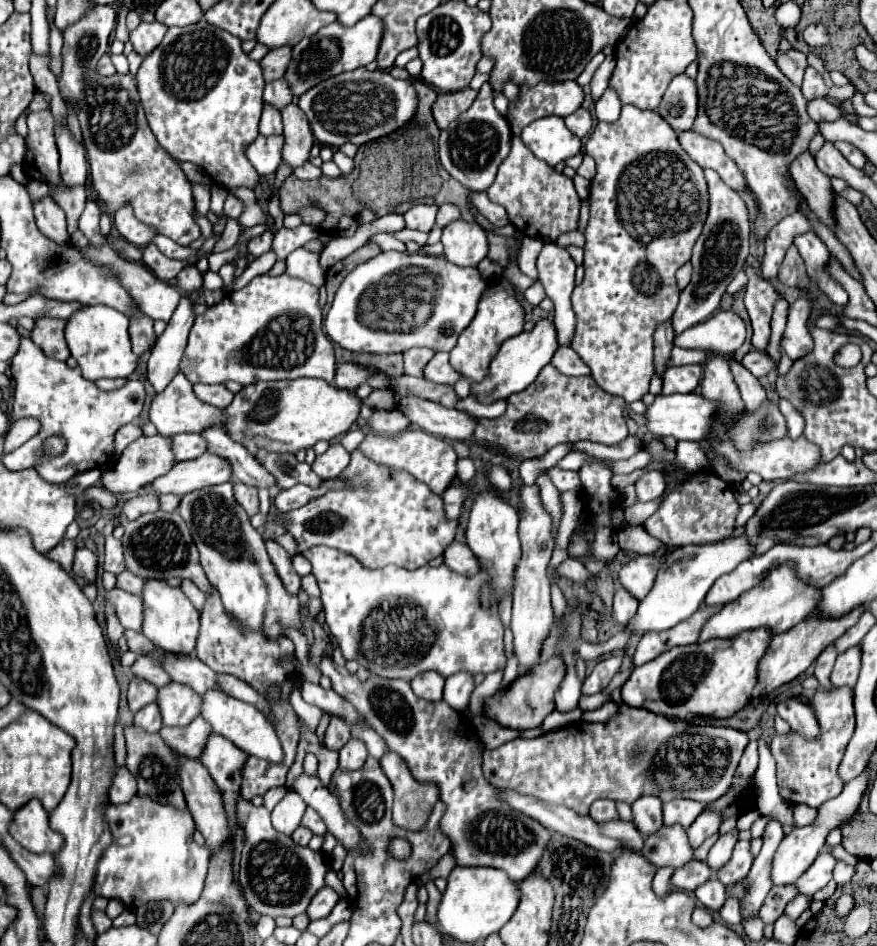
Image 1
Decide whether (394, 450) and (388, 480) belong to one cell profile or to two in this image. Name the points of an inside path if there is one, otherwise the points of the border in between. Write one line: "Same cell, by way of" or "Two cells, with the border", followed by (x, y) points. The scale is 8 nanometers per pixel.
Two cells, with the border (358, 448), (368, 459), (371, 459), (380, 467), (410, 473), (414, 479), (417, 479), (420, 483), (425, 483), (436, 495), (442, 496)

